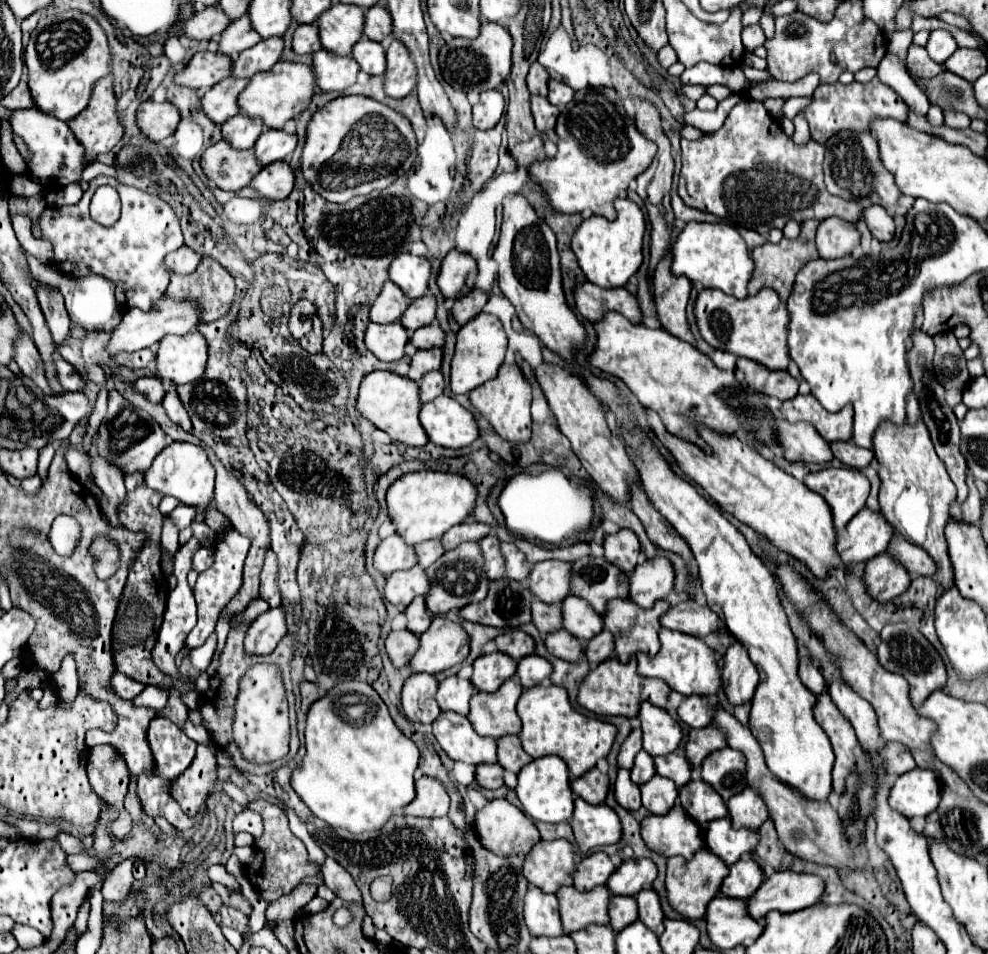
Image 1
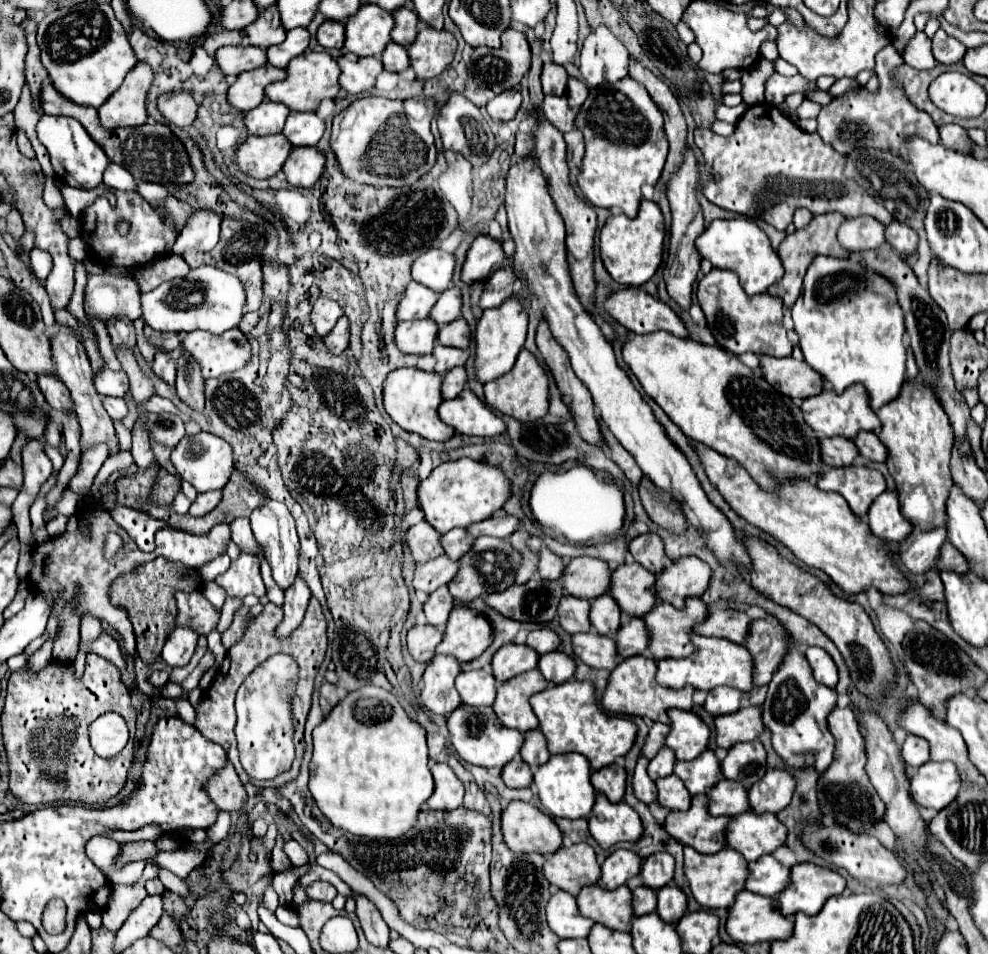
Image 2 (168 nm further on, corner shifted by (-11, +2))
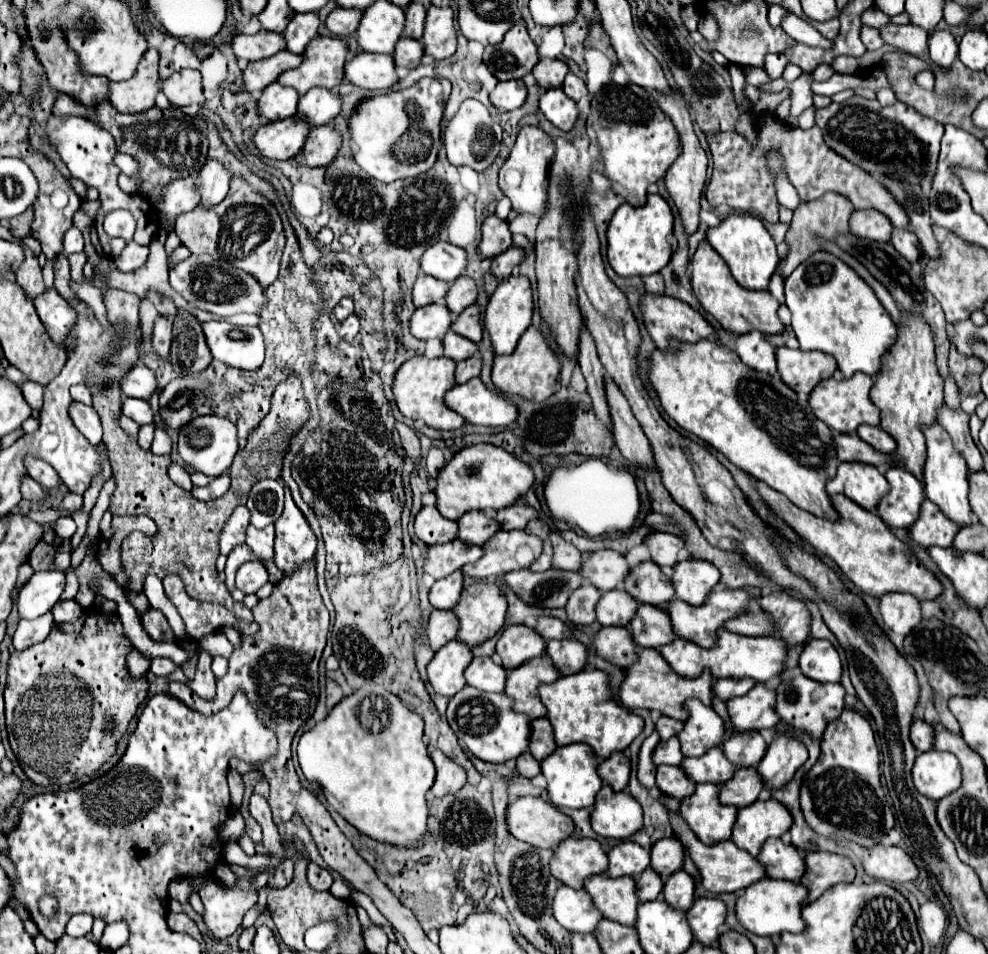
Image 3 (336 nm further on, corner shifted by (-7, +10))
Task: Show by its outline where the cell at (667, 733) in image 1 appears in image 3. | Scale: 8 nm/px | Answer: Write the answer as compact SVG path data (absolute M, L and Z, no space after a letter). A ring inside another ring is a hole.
M700 699L686 701L686 711L690 717L686 719L684 729L678 733L682 753L684 757L700 757L712 747L720 745L726 727L722 717L712 707L706 707Z

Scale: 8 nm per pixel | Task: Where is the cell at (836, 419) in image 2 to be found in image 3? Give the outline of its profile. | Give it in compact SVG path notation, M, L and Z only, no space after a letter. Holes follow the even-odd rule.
M854 373L850 379L844 379L844 377L830 377L830 379L824 379L816 385L816 389L812 391L810 395L810 407L812 411L816 413L816 417L820 417L830 429L838 431L838 433L856 433L856 429L866 423L866 425L878 425L880 423L880 411L872 405L868 393L872 389L872 377L868 377L866 373Z

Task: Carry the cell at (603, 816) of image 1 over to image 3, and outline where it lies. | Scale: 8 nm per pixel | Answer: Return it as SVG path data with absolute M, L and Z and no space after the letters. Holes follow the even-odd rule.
M604 785L596 797L596 805L592 811L592 829L608 839L628 839L632 833L642 829L642 807L628 793L616 793L610 785Z

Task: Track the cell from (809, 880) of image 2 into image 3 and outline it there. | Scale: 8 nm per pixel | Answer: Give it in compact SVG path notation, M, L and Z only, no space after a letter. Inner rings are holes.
M816 851L806 855L806 873L800 883L810 891L808 901L816 901L826 889L838 883L852 883L856 869L848 857L834 855L828 851Z

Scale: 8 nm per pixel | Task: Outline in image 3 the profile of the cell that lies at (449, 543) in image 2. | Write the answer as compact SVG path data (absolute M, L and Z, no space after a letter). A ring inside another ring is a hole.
M468 511L458 519L460 531L458 539L474 543L474 545L484 545L492 535L496 535L502 527L496 519L488 517L486 511Z

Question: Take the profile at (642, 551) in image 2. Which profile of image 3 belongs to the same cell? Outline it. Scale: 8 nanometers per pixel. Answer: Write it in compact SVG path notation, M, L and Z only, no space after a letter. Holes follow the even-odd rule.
M650 533L644 543L650 549L652 561L660 567L674 567L678 563L678 551L684 547L682 537L672 533Z

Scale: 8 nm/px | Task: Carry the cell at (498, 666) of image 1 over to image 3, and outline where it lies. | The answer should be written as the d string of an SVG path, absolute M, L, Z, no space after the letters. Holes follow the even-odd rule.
M526 625L506 627L496 645L496 653L500 655L502 665L506 669L516 669L524 661L538 657L544 651L546 651L546 641Z

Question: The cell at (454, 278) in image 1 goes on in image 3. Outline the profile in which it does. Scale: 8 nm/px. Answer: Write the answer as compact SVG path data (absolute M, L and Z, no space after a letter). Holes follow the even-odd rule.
M490 215L486 217L486 221L482 223L482 241L480 241L480 255L484 259L488 257L496 257L500 253L504 253L508 247L512 245L512 233L508 227L508 221Z

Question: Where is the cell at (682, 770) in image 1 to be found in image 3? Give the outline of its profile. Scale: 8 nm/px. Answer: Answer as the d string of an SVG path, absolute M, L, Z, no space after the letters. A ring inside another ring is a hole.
M722 747L710 749L708 753L704 753L704 757L684 759L680 767L684 767L684 771L690 775L694 783L716 783L716 785L730 781L738 769L738 765L726 759Z

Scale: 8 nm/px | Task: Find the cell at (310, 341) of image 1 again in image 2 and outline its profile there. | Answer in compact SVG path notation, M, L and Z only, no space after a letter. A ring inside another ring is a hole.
M340 317L334 329L324 337L326 349L330 349L332 355L340 355L344 349L348 349L348 319Z

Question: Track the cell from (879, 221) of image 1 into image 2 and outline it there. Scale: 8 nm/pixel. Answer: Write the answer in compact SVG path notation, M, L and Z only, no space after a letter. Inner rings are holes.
M892 221L886 225L886 241L902 255L908 257L910 253L916 251L918 247L918 235L914 233L914 229L910 229L908 225L900 223L900 221Z

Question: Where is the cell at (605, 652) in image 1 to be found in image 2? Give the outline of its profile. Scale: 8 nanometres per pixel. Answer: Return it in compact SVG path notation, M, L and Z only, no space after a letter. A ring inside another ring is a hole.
M632 617L628 623L624 623L616 633L616 649L622 659L638 655L648 645L648 633L644 633L644 621L638 617Z

